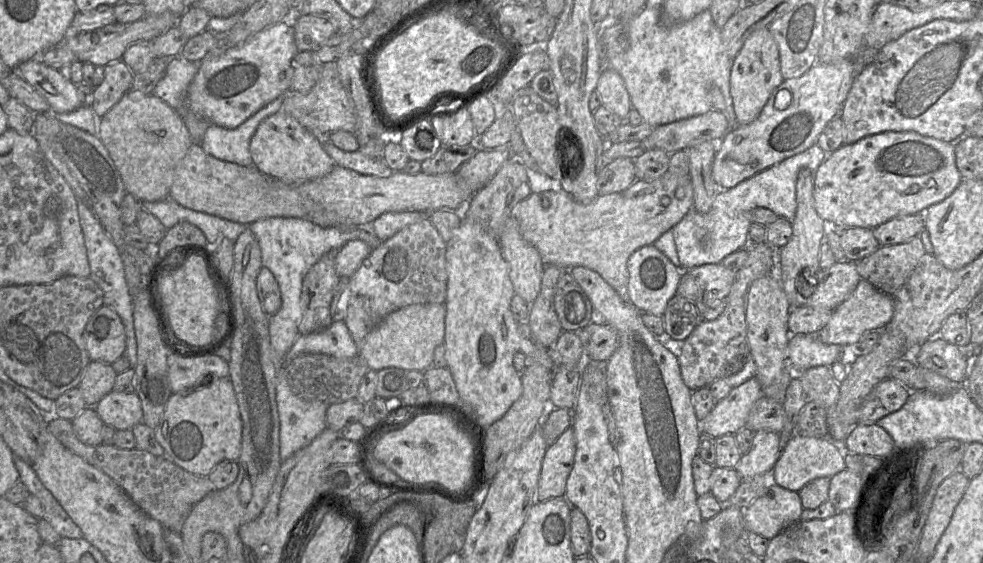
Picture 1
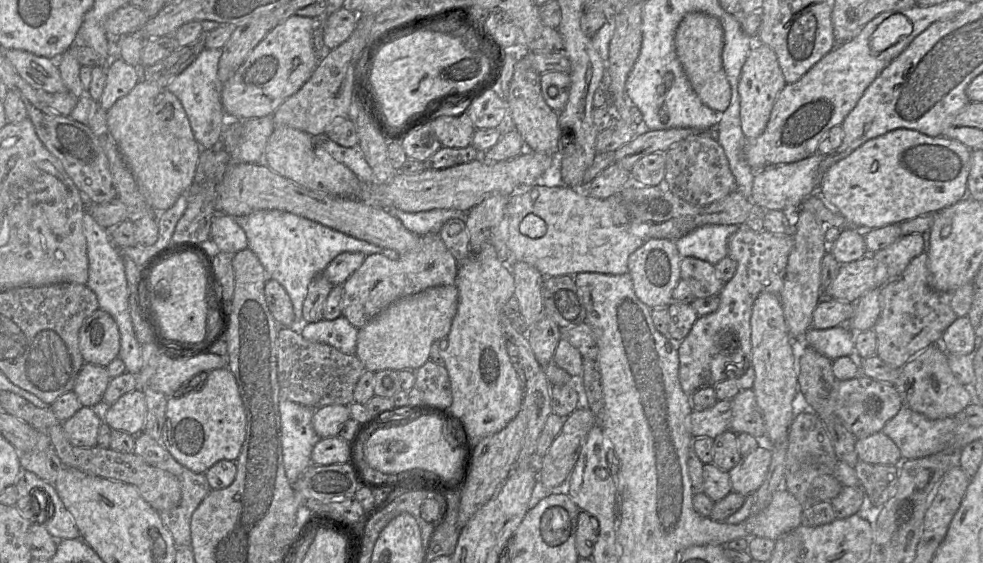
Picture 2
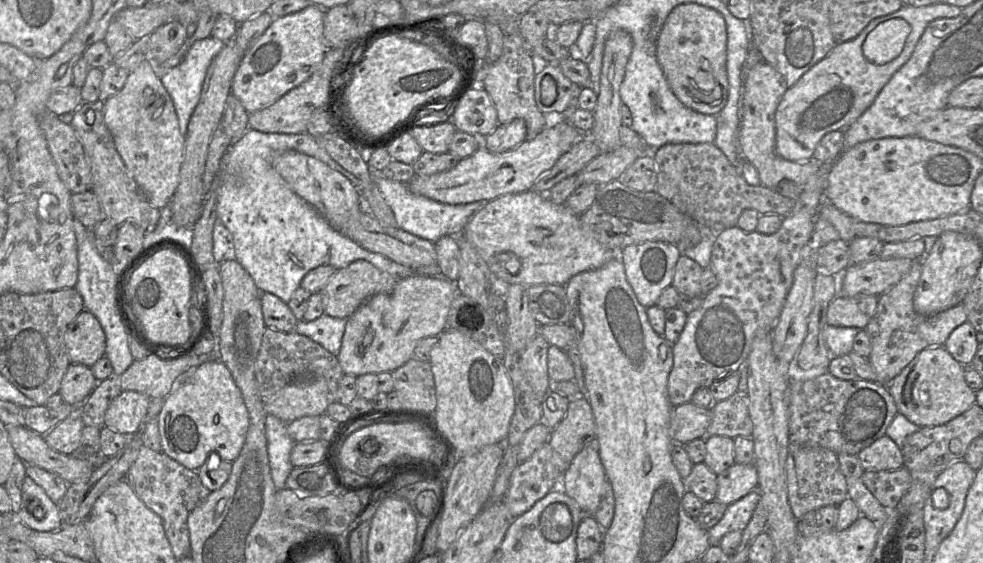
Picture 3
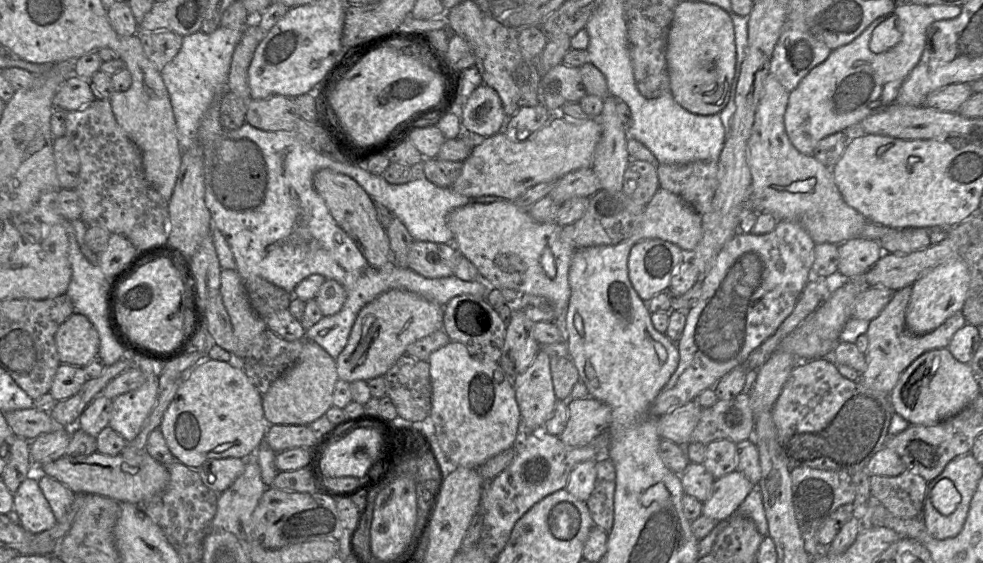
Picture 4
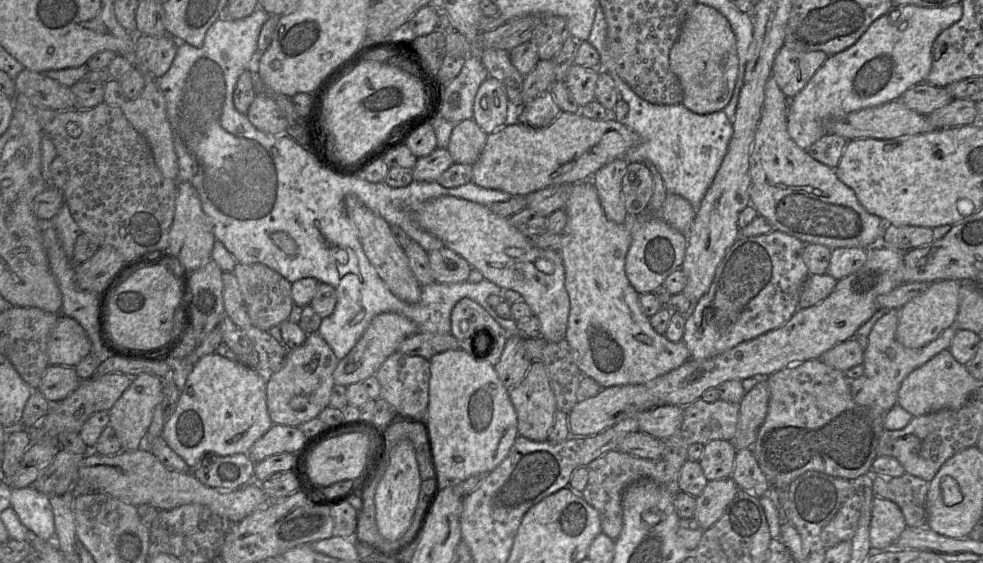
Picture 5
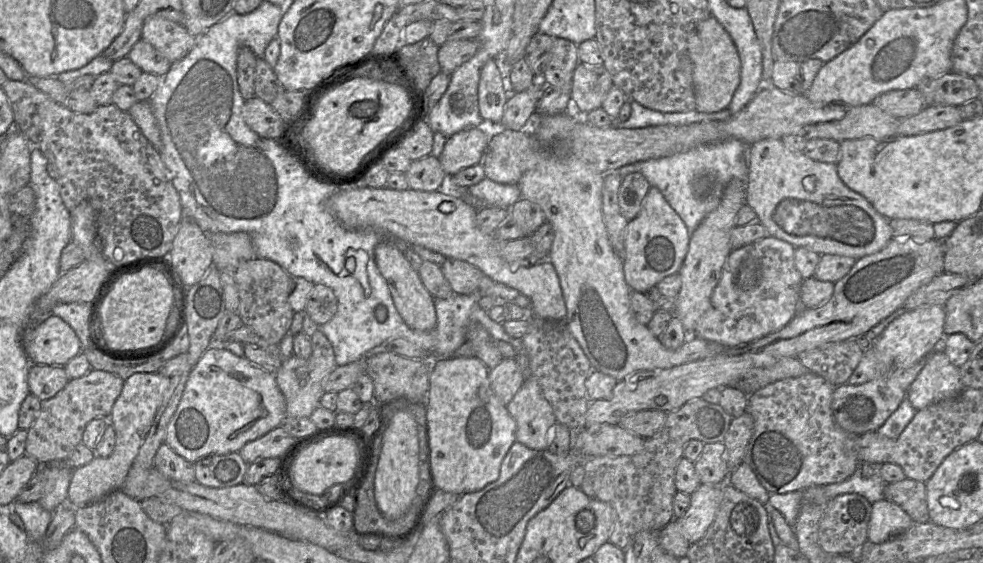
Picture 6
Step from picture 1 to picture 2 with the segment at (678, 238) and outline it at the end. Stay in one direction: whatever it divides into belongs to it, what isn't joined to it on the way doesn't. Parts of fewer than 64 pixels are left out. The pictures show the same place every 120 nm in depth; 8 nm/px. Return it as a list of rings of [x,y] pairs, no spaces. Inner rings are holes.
[[[819,153],[789,164],[767,166],[755,171],[750,199],[761,208],[791,212],[810,195],[816,193],[820,184],[819,165],[825,155]],[[704,225],[675,240],[682,258],[695,257],[715,265],[728,256],[728,241],[742,225]]]

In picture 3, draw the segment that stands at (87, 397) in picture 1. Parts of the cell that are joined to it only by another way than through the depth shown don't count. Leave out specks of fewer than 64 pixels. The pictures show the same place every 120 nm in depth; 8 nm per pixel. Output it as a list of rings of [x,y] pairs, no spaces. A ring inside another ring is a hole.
[[[70,364],[60,386],[63,400],[72,405],[82,404],[98,384],[91,367],[83,364]]]

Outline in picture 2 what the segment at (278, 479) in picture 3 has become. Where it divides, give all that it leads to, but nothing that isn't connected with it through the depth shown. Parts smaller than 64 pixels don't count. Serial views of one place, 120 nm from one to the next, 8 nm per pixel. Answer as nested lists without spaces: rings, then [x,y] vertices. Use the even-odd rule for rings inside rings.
[[[280,398],[281,452],[287,479],[294,484],[309,467],[314,446],[321,439],[312,425],[316,409]]]

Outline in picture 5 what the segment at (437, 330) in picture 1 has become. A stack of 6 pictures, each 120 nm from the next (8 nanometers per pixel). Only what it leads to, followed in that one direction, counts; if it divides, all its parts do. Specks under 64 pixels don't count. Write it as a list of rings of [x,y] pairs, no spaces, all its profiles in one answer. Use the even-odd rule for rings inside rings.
[[[386,312],[375,316],[352,350],[338,361],[333,373],[334,383],[349,386],[375,376],[385,360],[397,351],[401,342],[417,332],[417,324],[403,315]]]

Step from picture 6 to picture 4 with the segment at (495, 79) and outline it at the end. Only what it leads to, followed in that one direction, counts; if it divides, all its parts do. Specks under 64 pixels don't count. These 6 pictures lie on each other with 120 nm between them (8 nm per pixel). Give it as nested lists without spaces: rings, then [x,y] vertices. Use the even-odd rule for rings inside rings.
[[[481,84],[460,108],[463,129],[476,137],[490,137],[499,132],[506,114],[493,88]]]

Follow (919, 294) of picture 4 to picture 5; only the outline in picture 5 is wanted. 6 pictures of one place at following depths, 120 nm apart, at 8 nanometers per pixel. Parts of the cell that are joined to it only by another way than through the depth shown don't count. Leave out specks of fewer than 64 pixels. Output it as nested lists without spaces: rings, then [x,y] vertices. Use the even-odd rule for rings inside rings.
[[[957,280],[935,281],[929,284],[926,292],[907,302],[899,309],[897,340],[907,348],[921,348],[952,326],[959,310],[960,286],[961,282]]]

